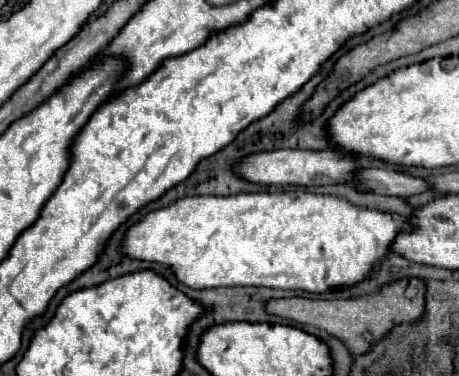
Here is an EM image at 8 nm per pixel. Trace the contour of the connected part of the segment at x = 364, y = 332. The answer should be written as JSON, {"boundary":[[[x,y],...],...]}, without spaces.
{"boundary":[[[402,279],[402,281],[386,285],[378,293],[362,295],[356,299],[336,299],[336,301],[304,299],[304,297],[272,299],[268,303],[266,311],[272,315],[278,315],[278,317],[302,323],[302,325],[314,325],[318,329],[324,329],[330,335],[342,339],[352,355],[366,355],[396,325],[420,321],[426,311],[424,297],[426,297],[426,281],[424,279]]]}

